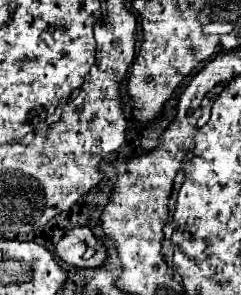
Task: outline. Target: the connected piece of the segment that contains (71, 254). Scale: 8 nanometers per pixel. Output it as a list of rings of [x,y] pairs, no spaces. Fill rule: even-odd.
[[[74,228],[70,232],[64,234],[64,238],[58,242],[56,246],[56,256],[70,264],[70,266],[80,266],[80,268],[88,268],[88,266],[102,266],[106,262],[106,248],[102,246],[102,242],[92,234],[90,228]],[[88,248],[98,250],[98,254],[94,256],[92,262],[82,260],[84,252]]]

